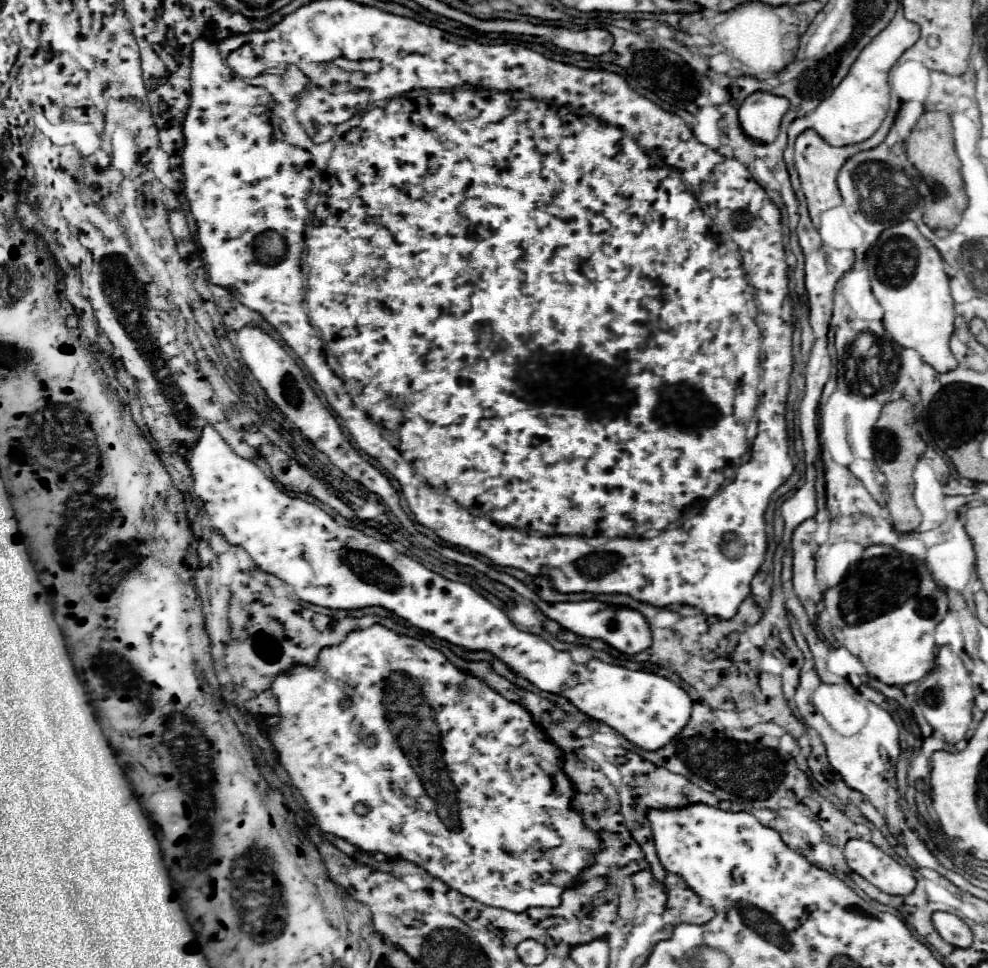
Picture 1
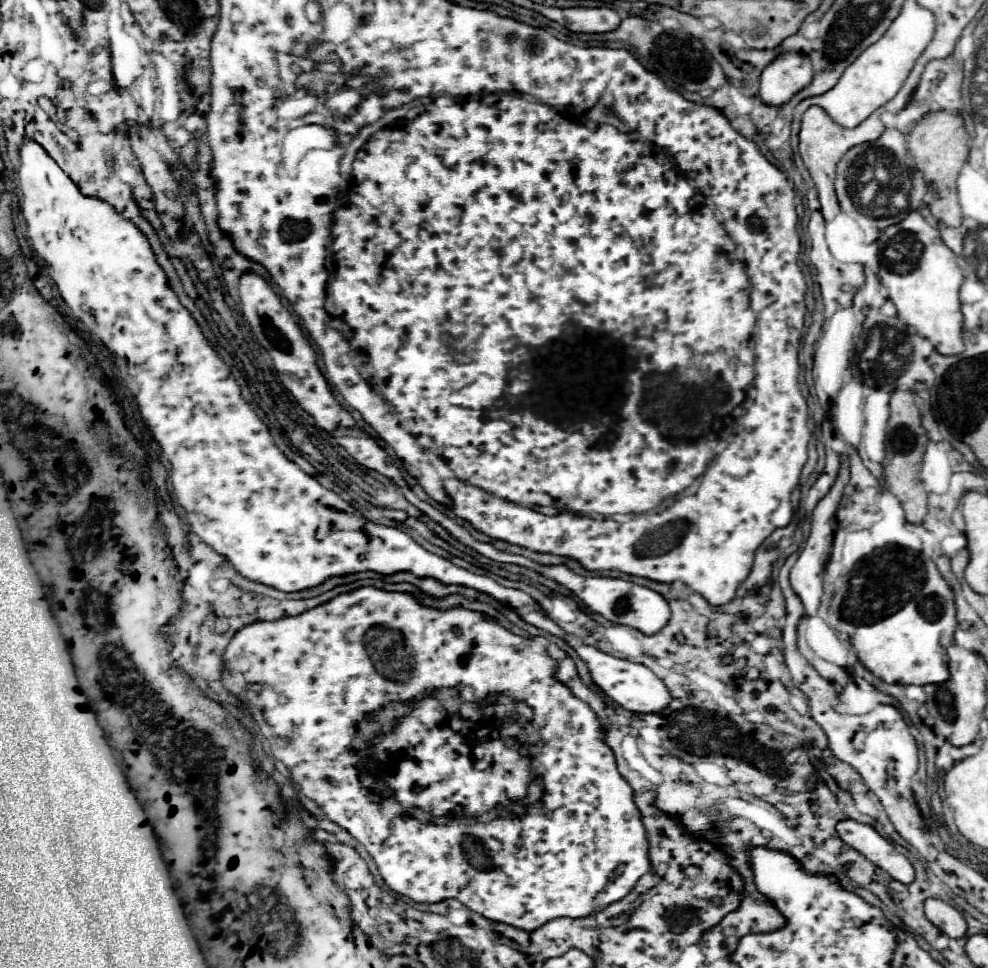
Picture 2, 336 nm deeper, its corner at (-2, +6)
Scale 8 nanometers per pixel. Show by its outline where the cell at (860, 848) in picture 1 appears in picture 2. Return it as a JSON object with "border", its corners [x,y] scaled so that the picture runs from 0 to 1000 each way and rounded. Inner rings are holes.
{"border":[[[849,847],[847,849],[847,862],[849,866],[871,880],[878,888],[882,888],[886,895],[896,899],[900,905],[904,905],[912,913],[922,913],[926,903],[922,890],[906,878],[906,874],[896,868],[882,851],[873,851],[867,847]]]}

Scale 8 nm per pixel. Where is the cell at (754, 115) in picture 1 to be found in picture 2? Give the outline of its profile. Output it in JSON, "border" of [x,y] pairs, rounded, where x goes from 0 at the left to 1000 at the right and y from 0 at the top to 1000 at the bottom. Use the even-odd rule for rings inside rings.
{"border":[[[811,54],[788,56],[770,76],[768,97],[774,107],[790,110],[803,97],[819,89],[823,83],[823,66]]]}

